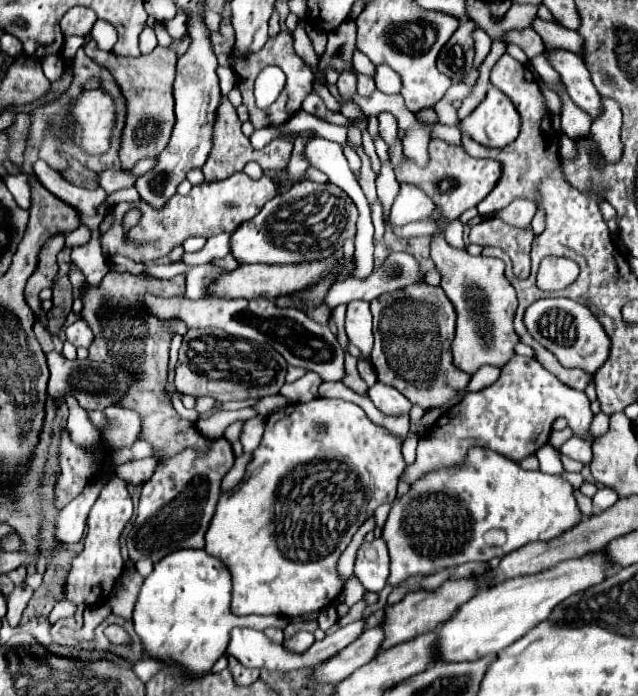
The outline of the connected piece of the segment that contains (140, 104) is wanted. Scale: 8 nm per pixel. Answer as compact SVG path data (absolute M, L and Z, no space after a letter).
M90 41L84 47L86 55L96 61L98 65L106 67L118 87L122 89L122 95L126 99L126 123L122 129L120 149L118 157L122 163L122 169L130 169L140 159L154 159L156 153L160 153L168 141L174 127L174 97L172 97L172 81L174 81L174 69L176 69L176 49L174 47L162 47L158 45L152 53L140 55L140 57L118 57L114 53L100 51L94 41Z

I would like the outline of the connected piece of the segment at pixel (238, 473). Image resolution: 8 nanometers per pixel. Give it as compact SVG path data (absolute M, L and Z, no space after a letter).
M244 453L244 455L240 455L240 457L236 457L236 463L234 463L234 467L224 475L224 479L222 479L222 493L226 493L228 489L232 489L232 487L236 487L238 483L240 483L240 479L242 479L242 473L244 473L244 469L246 469L246 461L250 461L250 455L248 453Z

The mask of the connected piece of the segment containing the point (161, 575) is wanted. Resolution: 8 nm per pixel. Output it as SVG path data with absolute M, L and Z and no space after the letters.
M174 551L154 565L154 571L144 579L134 605L134 631L142 639L142 649L148 657L184 671L198 679L210 673L212 665L224 655L232 627L284 630L288 618L280 615L238 617L230 611L230 573L218 559L206 551Z

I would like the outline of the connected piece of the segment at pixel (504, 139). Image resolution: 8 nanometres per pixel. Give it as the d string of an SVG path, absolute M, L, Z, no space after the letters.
M490 87L484 101L460 121L458 129L484 147L506 147L518 137L520 117L512 101Z

